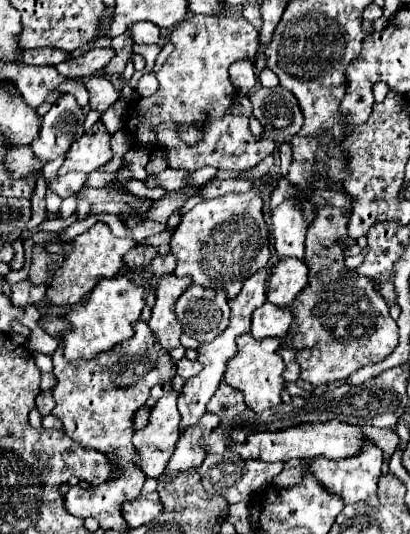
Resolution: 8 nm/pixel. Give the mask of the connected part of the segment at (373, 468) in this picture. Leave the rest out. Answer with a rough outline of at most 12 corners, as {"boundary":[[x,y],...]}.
{"boundary":[[363,443],[355,457],[311,461],[319,485],[345,505],[377,505],[383,453]]}

